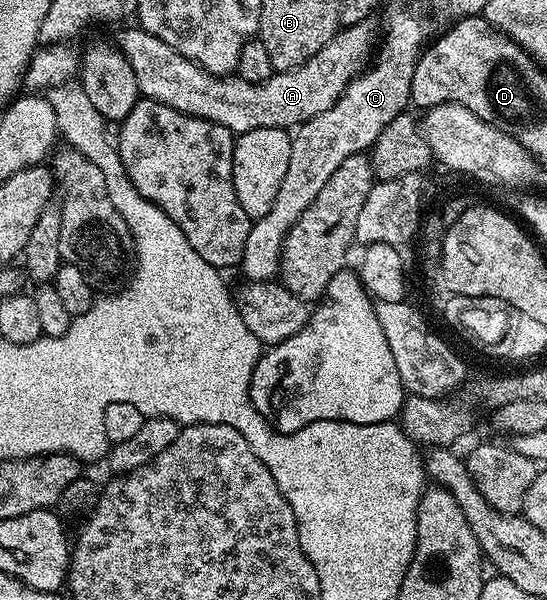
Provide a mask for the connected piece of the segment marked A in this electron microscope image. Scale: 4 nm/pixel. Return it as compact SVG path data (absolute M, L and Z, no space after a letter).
M372 19L359 22L350 28L341 28L333 40L319 50L303 66L295 66L290 72L274 71L270 80L252 84L240 75L213 76L204 72L198 64L183 58L167 42L147 34L139 26L125 28L115 40L116 47L131 62L137 85L146 100L158 100L163 106L171 106L183 114L198 116L215 122L227 131L240 134L256 128L296 129L311 118L323 114L347 90L349 83L365 71L379 40L379 28Z

